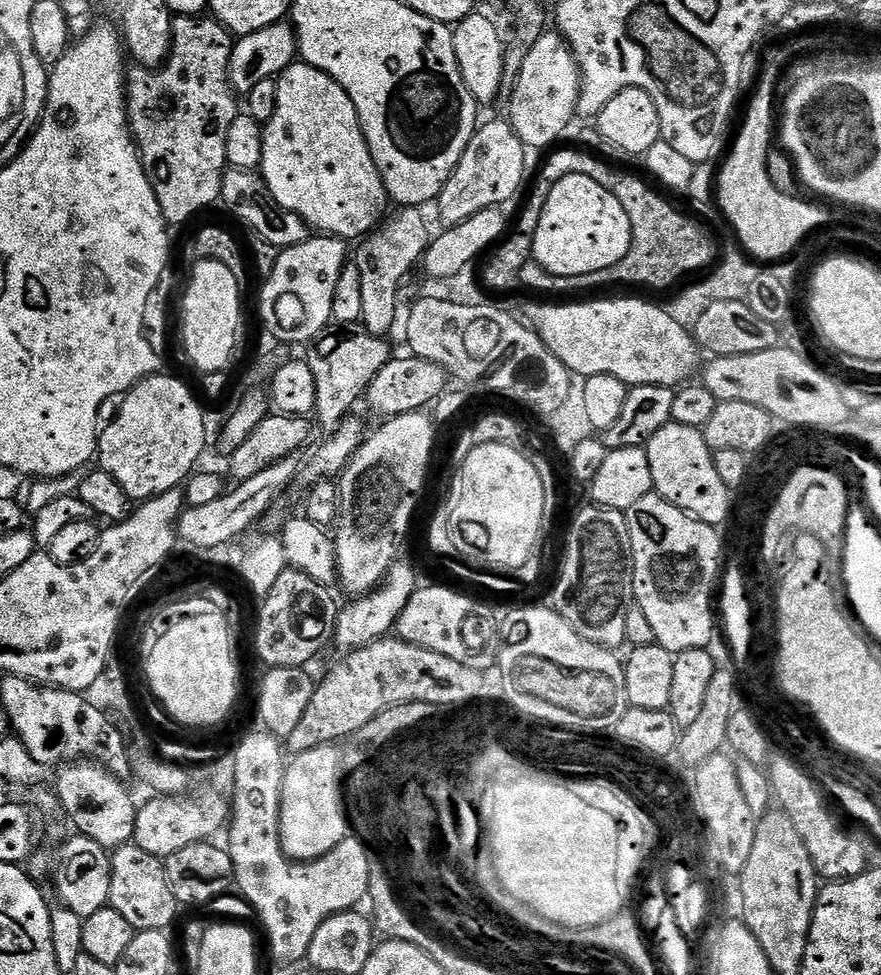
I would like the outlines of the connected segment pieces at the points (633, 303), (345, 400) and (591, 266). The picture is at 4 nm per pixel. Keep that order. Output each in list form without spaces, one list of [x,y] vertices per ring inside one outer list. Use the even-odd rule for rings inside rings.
[[[640,298],[594,300],[574,304],[534,304],[520,312],[521,319],[532,327],[547,348],[575,377],[588,379],[598,374],[610,374],[629,388],[638,385],[679,387],[691,381],[700,366],[700,348],[693,333],[674,321],[663,305]]]
[[[340,326],[333,330],[325,331],[316,337],[307,345],[306,359],[310,370],[314,370],[314,386],[316,387],[316,411],[314,420],[317,425],[321,424],[325,428],[325,433],[331,434],[340,427],[349,415],[348,412],[356,403],[365,399],[370,382],[374,382],[374,378],[378,374],[378,370],[382,370],[382,366],[386,366],[386,362],[390,359],[388,352],[388,340],[375,336],[367,331],[363,326]]]
[[[567,176],[549,190],[546,206],[532,235],[532,260],[550,274],[594,274],[622,262],[631,248],[632,223],[622,202],[610,190],[598,186],[592,176]]]

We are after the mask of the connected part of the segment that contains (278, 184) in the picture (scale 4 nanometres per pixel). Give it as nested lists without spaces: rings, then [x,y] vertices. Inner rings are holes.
[[[303,62],[292,63],[276,80],[276,89],[278,106],[274,110],[274,118],[270,118],[264,130],[259,166],[266,186],[270,186],[270,194],[274,194],[286,210],[301,216],[309,229],[317,233],[335,236],[345,242],[356,242],[368,236],[385,219],[390,201],[382,174],[378,166],[374,166],[354,102],[350,102],[346,90],[342,90],[338,82],[331,80],[322,70]]]

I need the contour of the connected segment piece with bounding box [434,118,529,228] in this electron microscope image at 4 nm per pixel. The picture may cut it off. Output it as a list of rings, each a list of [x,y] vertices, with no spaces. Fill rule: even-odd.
[[[507,119],[488,120],[477,127],[476,132],[470,138],[462,158],[458,158],[458,166],[450,174],[446,186],[442,186],[440,195],[434,201],[434,208],[440,211],[441,225],[444,228],[453,228],[462,222],[466,222],[474,214],[478,214],[487,208],[507,205],[507,200],[512,200],[520,192],[520,187],[524,184],[524,171],[528,168],[529,153],[524,147],[524,143],[514,134],[512,125]]]

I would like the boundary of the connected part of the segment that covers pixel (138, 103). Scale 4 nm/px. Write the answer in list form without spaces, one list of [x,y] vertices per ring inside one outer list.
[[[176,16],[172,22],[172,53],[168,55],[163,65],[155,70],[149,70],[143,66],[136,66],[126,76],[126,99],[128,101],[128,126],[132,129],[132,138],[136,142],[136,149],[140,151],[140,161],[144,163],[146,174],[154,186],[154,194],[158,198],[158,206],[162,206],[162,214],[169,225],[184,224],[191,216],[199,214],[203,208],[214,205],[220,199],[222,190],[222,177],[226,171],[228,159],[226,158],[226,134],[230,134],[230,122],[238,115],[236,108],[237,93],[232,87],[232,81],[228,78],[228,67],[232,57],[234,43],[233,33],[229,32],[219,20],[202,16]]]

